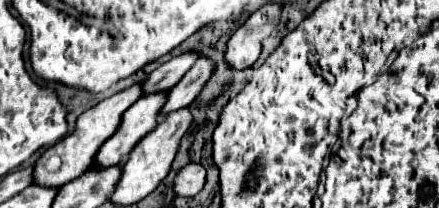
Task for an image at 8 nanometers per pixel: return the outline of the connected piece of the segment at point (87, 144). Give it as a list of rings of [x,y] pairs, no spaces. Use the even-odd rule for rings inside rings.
[[[139,84],[131,86],[129,90],[123,90],[123,92],[117,92],[115,96],[111,98],[105,98],[103,102],[99,102],[97,106],[93,106],[91,110],[83,112],[77,120],[77,126],[71,134],[67,134],[63,140],[59,140],[55,146],[47,148],[41,158],[35,162],[33,166],[33,184],[39,184],[39,186],[53,186],[53,188],[61,188],[63,184],[71,182],[73,178],[79,178],[93,162],[99,146],[117,130],[119,122],[121,122],[121,116],[123,112],[141,98],[139,94]],[[59,162],[59,164],[55,164]]]

